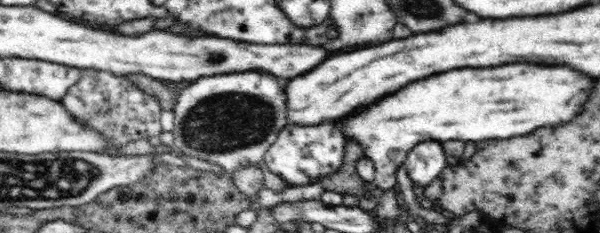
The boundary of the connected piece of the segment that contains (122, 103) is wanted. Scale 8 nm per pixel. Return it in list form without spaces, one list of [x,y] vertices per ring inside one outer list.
[[[81,70],[81,79],[65,93],[63,107],[75,118],[75,122],[95,130],[110,141],[112,147],[123,147],[137,139],[149,139],[162,132],[163,111],[159,102],[139,90],[131,81],[107,71]]]

